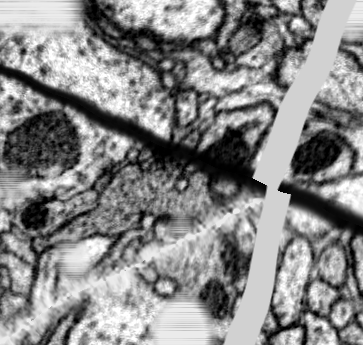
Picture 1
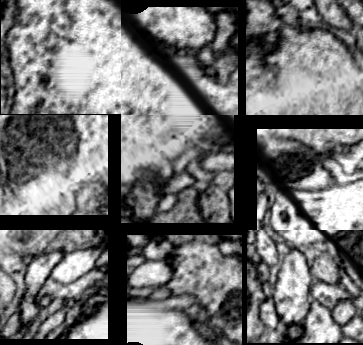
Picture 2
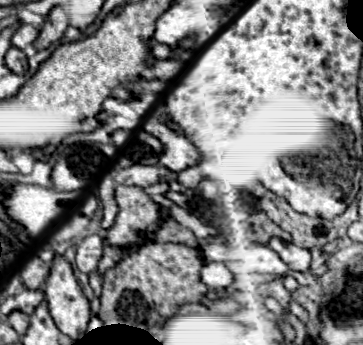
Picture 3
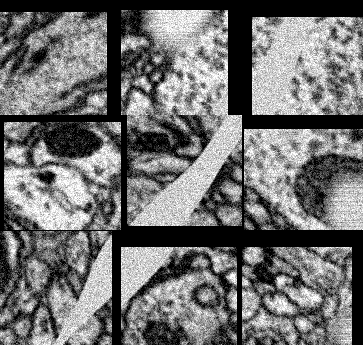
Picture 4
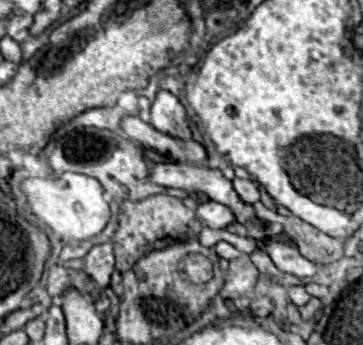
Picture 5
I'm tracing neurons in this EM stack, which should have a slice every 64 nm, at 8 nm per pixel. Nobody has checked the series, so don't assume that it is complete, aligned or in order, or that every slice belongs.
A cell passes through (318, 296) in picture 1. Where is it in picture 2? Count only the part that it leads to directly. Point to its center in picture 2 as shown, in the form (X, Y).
(326, 294)

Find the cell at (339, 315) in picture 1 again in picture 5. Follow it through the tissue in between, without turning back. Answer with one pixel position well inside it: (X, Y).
(37, 329)

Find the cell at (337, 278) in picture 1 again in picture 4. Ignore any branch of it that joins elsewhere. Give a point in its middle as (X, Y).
(38, 274)

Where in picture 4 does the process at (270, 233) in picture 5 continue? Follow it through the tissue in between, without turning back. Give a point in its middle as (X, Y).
(254, 255)

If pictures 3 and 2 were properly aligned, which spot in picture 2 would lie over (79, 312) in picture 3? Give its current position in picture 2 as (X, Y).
(282, 305)

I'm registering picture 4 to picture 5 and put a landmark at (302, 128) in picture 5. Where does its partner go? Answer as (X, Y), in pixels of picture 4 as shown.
(316, 152)

